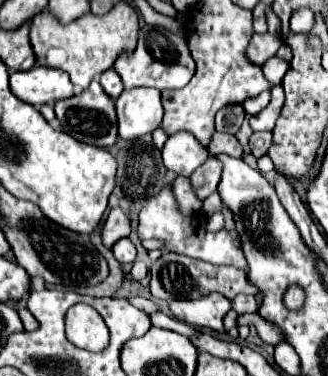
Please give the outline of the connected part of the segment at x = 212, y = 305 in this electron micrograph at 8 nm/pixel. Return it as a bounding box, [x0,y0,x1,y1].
[171,293,231,333]

